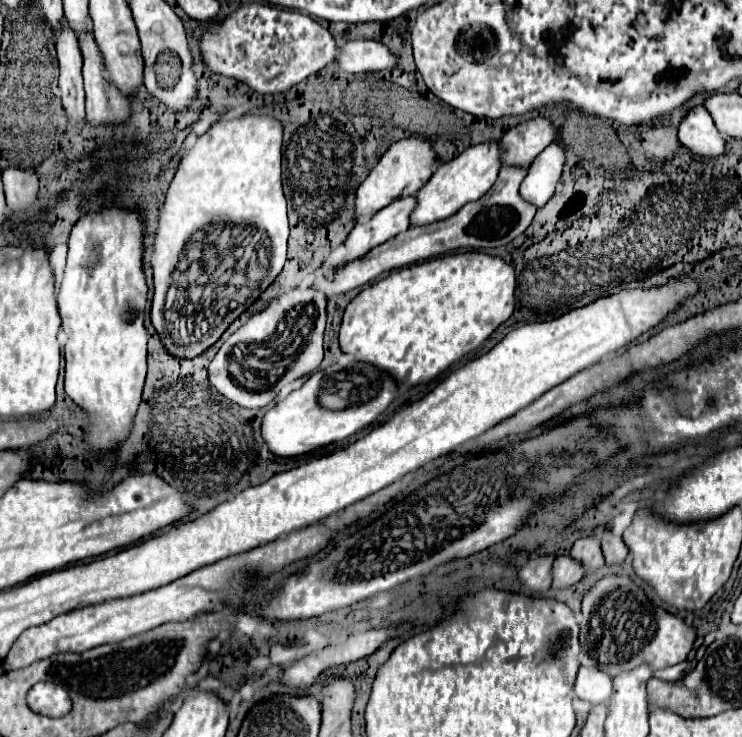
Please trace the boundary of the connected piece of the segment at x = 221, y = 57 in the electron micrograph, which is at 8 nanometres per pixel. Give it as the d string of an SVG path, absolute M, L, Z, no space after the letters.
M246 3L222 21L210 21L200 37L200 59L212 73L234 77L258 93L282 93L302 81L304 73L316 73L336 59L336 43L328 29L298 11L286 11L264 3Z

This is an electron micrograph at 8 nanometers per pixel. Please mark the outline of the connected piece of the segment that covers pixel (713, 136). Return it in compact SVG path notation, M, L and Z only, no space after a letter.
M702 105L692 107L682 117L678 125L678 139L702 157L720 157L726 149L726 139L720 135L710 113Z

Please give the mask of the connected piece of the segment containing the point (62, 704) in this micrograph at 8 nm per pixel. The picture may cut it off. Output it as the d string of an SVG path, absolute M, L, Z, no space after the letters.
M36 683L28 691L26 701L34 712L46 717L62 717L72 708L69 693L56 683Z

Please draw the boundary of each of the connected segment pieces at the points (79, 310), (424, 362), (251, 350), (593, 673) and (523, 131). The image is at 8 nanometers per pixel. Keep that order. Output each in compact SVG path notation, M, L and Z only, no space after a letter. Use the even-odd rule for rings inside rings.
M112 203L100 211L80 217L70 233L68 261L64 279L58 293L58 309L62 315L62 327L68 335L64 345L66 379L64 389L82 409L90 413L92 429L86 437L92 449L112 449L118 441L124 441L130 433L142 387L146 377L146 343L144 313L148 305L148 285L144 275L144 221L140 209L120 207Z
M480 251L452 253L424 261L420 265L402 267L388 277L372 283L360 291L346 307L340 327L340 347L344 353L354 355L356 361L370 361L380 369L392 373L398 385L418 385L434 379L446 371L454 361L478 349L496 327L500 327L514 311L516 305L516 275L514 267L498 255Z
M296 287L284 293L262 313L250 317L248 323L232 333L230 339L220 347L208 367L210 385L214 385L220 395L242 407L256 409L268 405L276 397L278 389L282 389L286 383L318 369L324 357L324 317L326 297L322 293L308 287ZM232 371L238 371L238 375Z
M580 665L574 683L574 693L584 701L608 703L612 695L612 679L600 669L588 669Z
M536 117L512 127L502 137L504 165L522 165L522 167L530 165L536 159L536 155L544 147L548 147L554 139L556 127L552 119L546 117Z

